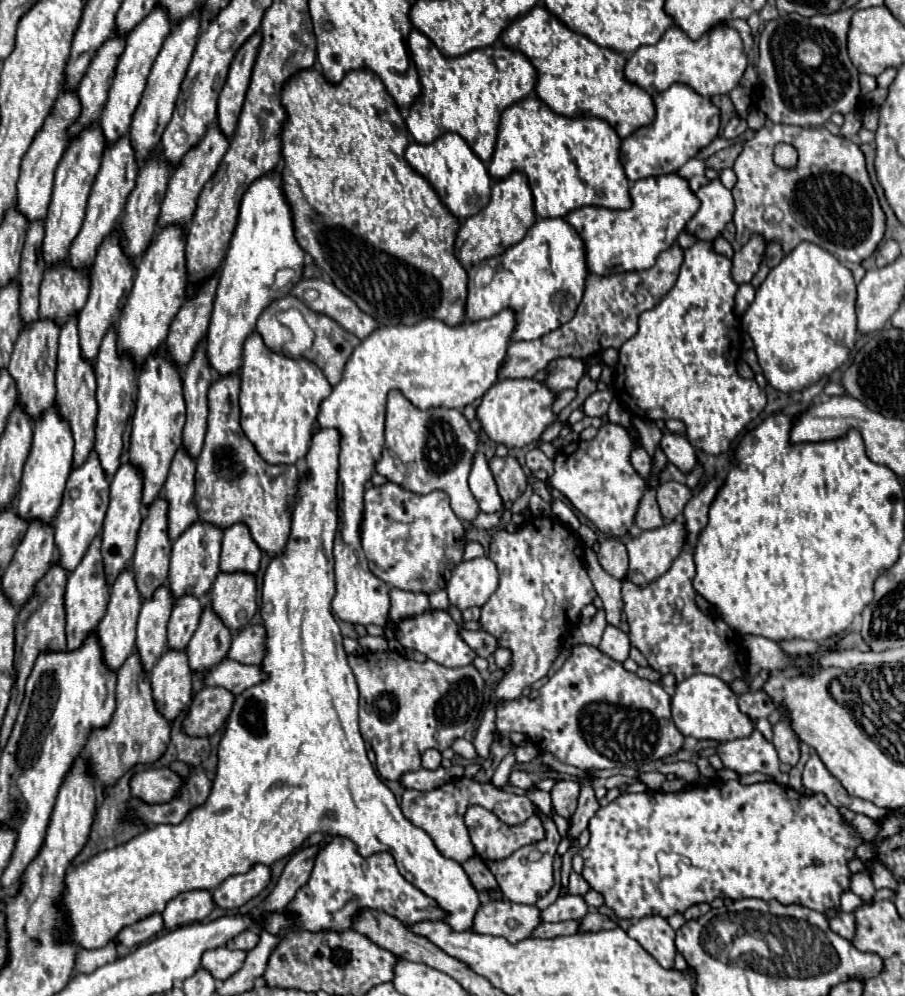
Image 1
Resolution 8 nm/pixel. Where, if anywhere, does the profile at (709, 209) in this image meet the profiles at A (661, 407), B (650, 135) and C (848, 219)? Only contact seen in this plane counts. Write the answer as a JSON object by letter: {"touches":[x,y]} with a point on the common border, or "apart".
{"A":{"touches":[706,239]},"B":"apart","C":{"touches":[734,206]}}

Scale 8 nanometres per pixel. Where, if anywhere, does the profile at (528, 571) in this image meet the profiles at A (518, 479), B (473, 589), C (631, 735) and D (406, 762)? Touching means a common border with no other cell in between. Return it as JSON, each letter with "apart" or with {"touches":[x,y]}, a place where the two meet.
{"A":"apart","B":{"touches":[497,577]},"C":{"touches":[502,705]},"D":{"touches":[483,710]}}

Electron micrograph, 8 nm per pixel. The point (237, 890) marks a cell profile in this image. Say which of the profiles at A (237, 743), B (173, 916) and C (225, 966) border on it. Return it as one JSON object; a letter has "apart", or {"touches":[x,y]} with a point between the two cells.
{"A":{"touches":[240,873]},"B":{"touches":[212,899]},"C":"apart"}

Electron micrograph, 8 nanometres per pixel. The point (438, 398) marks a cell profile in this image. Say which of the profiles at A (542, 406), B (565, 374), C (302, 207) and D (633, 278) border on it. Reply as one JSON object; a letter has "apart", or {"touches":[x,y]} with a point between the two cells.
{"A":{"touches":[489,388]},"B":"apart","C":{"touches":[422,320]},"D":{"touches":[502,361]}}

